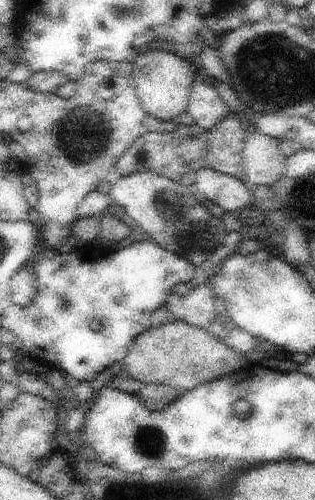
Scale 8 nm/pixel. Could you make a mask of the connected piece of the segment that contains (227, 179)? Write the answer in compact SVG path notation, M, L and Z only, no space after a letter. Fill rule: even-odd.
M207 166L197 171L196 187L204 193L207 203L218 210L237 214L244 208L251 207L252 188L237 177L220 173Z

